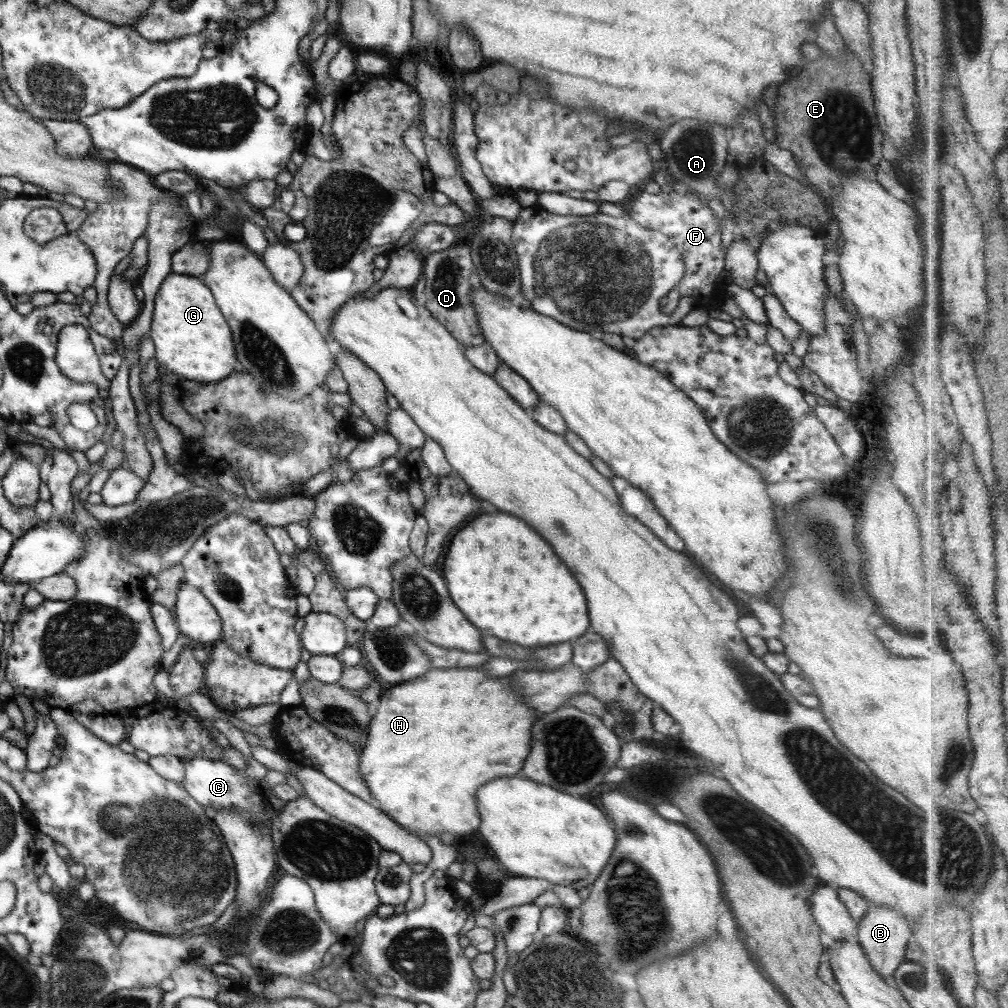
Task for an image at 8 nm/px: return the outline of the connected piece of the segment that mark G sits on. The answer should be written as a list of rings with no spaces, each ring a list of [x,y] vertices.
[[[170,272],[161,281],[156,296],[157,298],[153,298],[148,336],[153,342],[155,361],[160,372],[168,370],[180,380],[207,384],[223,380],[237,369],[230,328],[221,316],[221,311],[217,310],[217,306],[213,304],[211,291],[200,278]]]

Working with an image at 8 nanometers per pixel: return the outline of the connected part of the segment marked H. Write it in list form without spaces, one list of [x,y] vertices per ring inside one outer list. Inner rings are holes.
[[[571,662],[565,663],[563,666],[551,671],[533,671],[532,669],[513,671],[513,674],[509,674],[507,678],[493,677],[493,680],[487,678],[486,672],[477,667],[430,668],[425,674],[417,678],[392,686],[384,686],[379,698],[379,706],[368,722],[365,742],[358,749],[359,776],[367,787],[371,798],[377,801],[378,809],[385,813],[385,816],[388,816],[393,822],[399,824],[401,828],[404,828],[409,834],[414,834],[419,839],[423,839],[425,834],[438,836],[442,832],[449,832],[459,841],[469,838],[471,831],[478,828],[480,821],[476,811],[476,800],[474,799],[476,788],[495,777],[519,774],[524,758],[527,756],[527,752],[529,752],[531,714],[533,712],[535,714],[551,712],[558,706],[565,705],[565,700],[569,700],[571,696],[585,694],[584,674],[585,672],[581,672]]]

